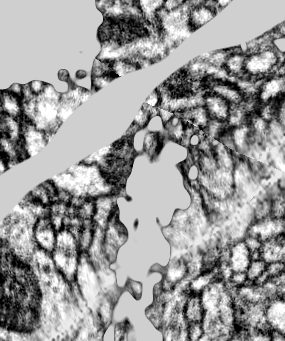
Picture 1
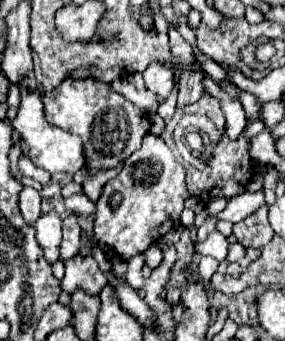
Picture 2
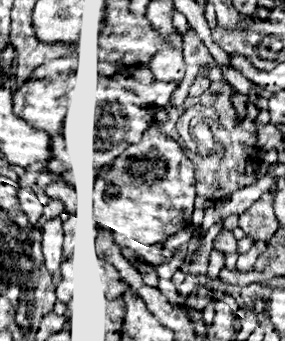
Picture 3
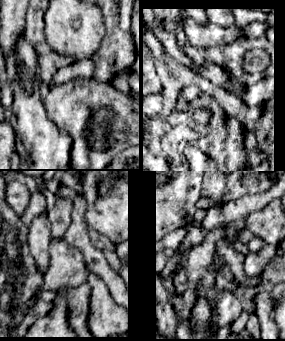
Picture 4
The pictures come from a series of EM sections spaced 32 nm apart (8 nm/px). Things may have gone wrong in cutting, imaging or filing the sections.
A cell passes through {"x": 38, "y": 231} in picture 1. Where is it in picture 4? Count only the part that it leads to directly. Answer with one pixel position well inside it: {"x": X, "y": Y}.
{"x": 18, "y": 196}

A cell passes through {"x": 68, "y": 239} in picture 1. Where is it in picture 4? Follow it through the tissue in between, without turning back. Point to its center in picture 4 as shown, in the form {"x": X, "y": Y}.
{"x": 40, "y": 232}

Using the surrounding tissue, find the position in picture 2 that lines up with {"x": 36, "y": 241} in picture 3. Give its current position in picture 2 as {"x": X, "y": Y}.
{"x": 32, "y": 237}

